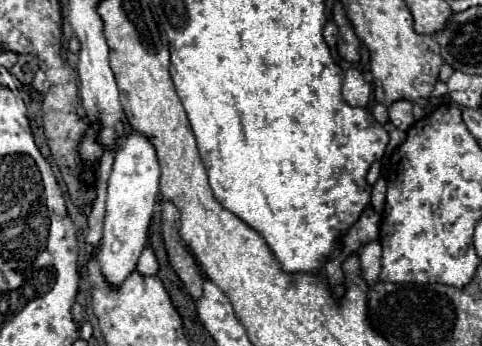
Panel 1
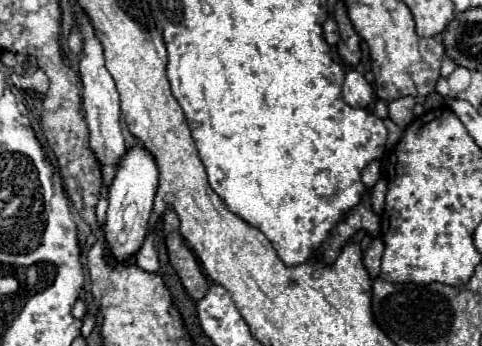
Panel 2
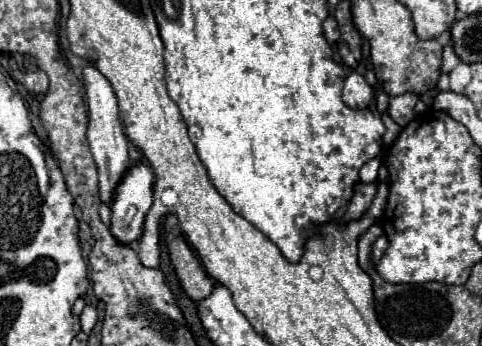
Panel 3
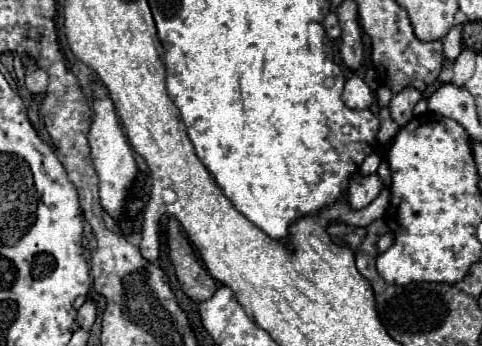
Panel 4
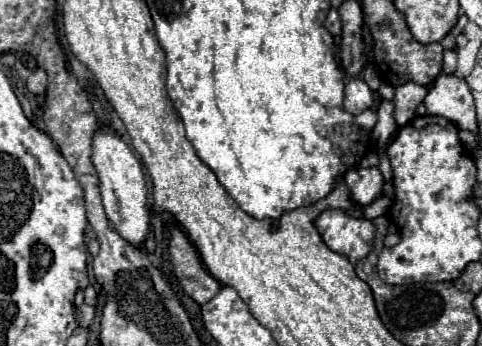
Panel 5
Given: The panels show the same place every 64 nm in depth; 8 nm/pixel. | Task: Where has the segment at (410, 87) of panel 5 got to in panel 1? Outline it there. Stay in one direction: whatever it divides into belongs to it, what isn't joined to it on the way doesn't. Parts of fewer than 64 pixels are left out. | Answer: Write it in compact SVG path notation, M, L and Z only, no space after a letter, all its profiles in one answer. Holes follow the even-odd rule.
M398 100L394 104L388 106L388 114L390 114L390 122L394 126L398 126L400 130L408 130L414 124L412 118L412 102L410 100Z

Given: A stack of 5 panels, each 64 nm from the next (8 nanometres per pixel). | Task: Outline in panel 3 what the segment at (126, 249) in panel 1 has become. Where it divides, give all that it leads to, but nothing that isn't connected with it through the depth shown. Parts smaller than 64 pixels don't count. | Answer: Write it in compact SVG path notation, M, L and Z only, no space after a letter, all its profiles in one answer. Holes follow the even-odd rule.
M140 162L132 166L116 188L112 202L112 228L110 232L122 244L134 242L142 234L144 216L152 206L154 172L150 164Z

